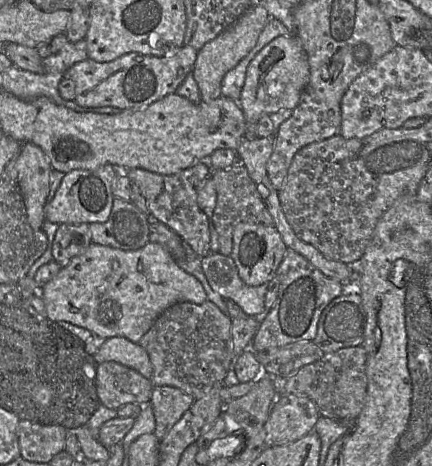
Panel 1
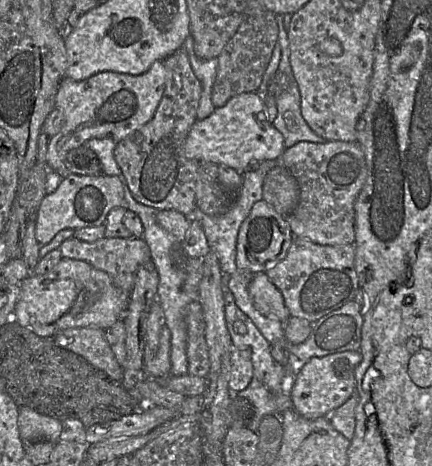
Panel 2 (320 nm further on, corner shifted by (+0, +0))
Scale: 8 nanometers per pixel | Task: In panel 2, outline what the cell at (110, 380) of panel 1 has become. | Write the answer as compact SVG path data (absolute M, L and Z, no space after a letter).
M70 328L56 333L53 337L55 343L61 348L81 356L88 363L105 372L112 380L121 382L123 367L116 360L103 329Z

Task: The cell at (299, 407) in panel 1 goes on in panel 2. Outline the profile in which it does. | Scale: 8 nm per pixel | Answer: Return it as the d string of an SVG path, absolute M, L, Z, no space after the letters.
M346 351L312 358L294 375L290 383L292 409L307 420L328 418L356 391L356 368L362 360L360 351Z

